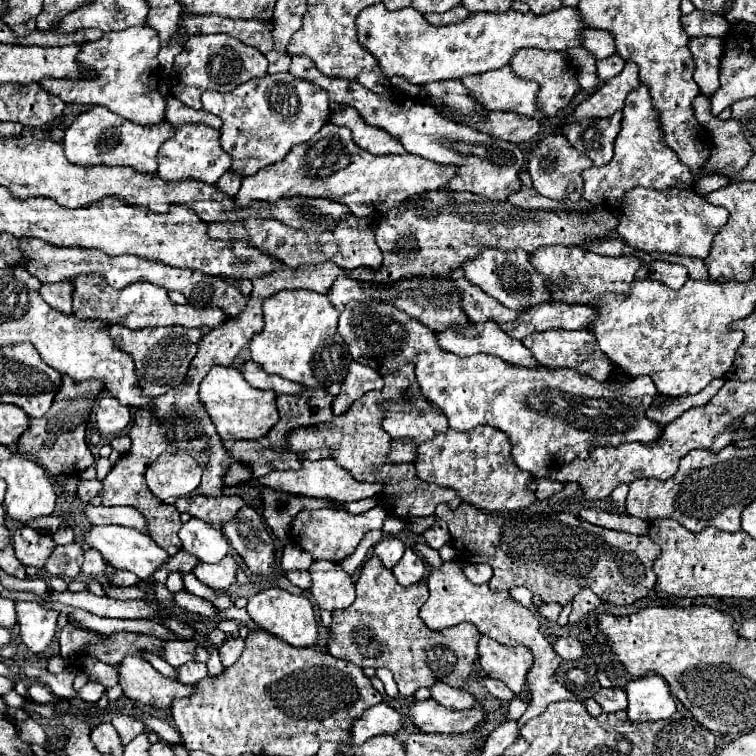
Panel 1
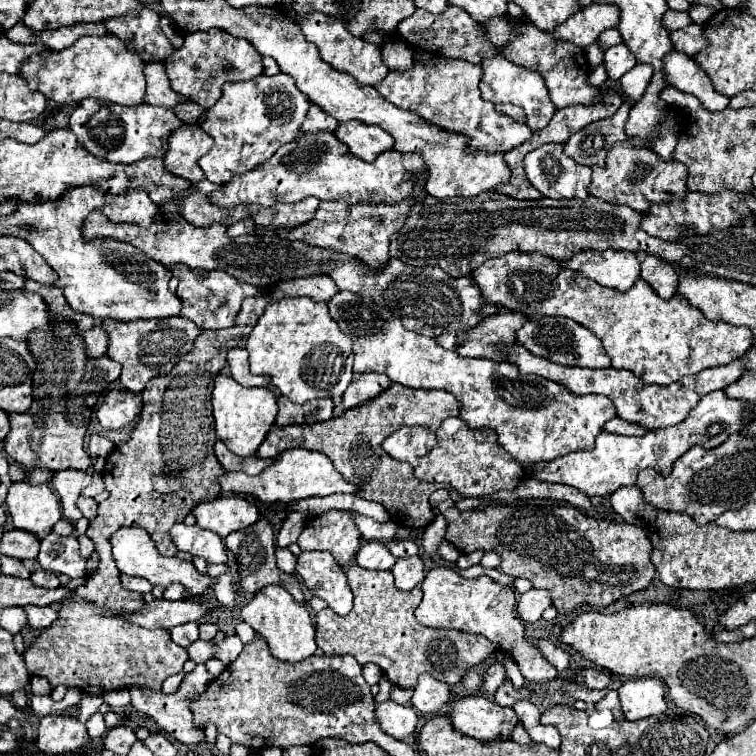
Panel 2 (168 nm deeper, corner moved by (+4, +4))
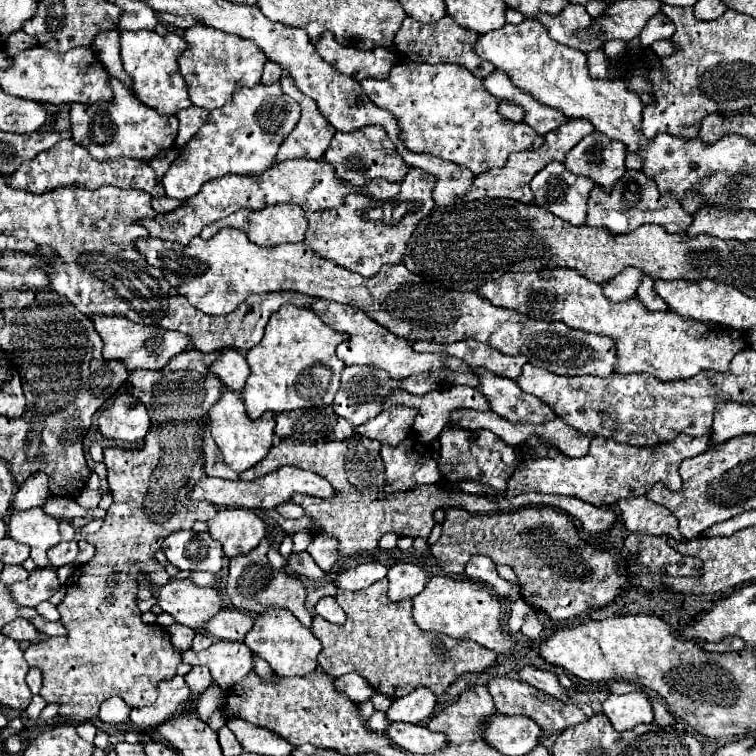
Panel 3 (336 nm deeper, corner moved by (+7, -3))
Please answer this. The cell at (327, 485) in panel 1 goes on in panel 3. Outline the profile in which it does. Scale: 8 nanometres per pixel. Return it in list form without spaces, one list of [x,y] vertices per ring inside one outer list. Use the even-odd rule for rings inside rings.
[[[281,466],[261,478],[255,478],[251,482],[243,480],[223,480],[223,478],[209,478],[205,476],[201,482],[195,484],[195,488],[189,492],[189,498],[193,500],[209,500],[219,508],[261,508],[261,510],[275,510],[283,502],[291,502],[295,494],[309,494],[319,498],[333,498],[333,486],[319,474],[301,470],[297,466]]]

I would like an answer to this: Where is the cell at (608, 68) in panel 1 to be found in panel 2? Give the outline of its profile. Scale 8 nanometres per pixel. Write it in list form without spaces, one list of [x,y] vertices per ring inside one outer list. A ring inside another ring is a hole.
[[[622,43],[608,49],[606,55],[604,55],[604,67],[606,67],[606,73],[608,73],[610,81],[618,81],[634,65],[636,65],[636,59],[632,57],[632,53]]]

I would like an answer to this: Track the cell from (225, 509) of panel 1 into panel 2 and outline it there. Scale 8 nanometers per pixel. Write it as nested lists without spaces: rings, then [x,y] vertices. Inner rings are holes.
[[[218,497],[194,507],[194,517],[200,527],[228,537],[228,533],[246,529],[260,519],[258,509],[242,497]]]

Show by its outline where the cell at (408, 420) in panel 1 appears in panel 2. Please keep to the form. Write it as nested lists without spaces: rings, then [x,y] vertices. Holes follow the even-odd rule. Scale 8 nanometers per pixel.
[[[400,427],[396,433],[384,439],[382,447],[390,457],[410,463],[416,467],[420,457],[424,457],[436,445],[436,435],[424,427]]]

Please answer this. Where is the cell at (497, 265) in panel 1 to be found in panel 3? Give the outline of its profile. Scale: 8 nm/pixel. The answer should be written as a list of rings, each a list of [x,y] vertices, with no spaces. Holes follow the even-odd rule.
[[[543,268],[537,272],[505,272],[501,278],[485,282],[479,296],[501,308],[527,314],[533,320],[565,322],[571,328],[603,334],[615,340],[619,374],[651,374],[663,382],[683,380],[701,370],[727,372],[731,358],[747,348],[743,332],[729,327],[709,326],[707,322],[685,320],[671,310],[651,312],[637,296],[625,302],[611,302],[603,296],[601,286],[567,268]]]

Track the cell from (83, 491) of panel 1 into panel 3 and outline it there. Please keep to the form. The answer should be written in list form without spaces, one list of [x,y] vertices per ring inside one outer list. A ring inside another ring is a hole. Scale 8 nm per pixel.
[[[85,488],[85,490],[77,496],[77,502],[79,502],[83,508],[97,508],[101,496],[103,496],[103,492],[95,492],[95,490]]]

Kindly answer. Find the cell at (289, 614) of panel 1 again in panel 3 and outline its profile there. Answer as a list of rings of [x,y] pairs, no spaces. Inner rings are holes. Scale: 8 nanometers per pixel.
[[[267,606],[261,614],[257,614],[253,628],[245,636],[245,644],[257,656],[267,660],[279,676],[305,676],[313,672],[317,668],[317,656],[321,652],[321,642],[309,632],[309,628],[303,626],[289,610],[279,606]]]

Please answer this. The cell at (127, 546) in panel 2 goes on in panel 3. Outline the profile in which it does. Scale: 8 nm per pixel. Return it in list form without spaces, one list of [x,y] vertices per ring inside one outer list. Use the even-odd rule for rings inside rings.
[[[139,574],[137,584],[141,588],[151,590],[157,598],[157,606],[161,606],[163,612],[169,612],[175,618],[175,622],[193,630],[203,630],[203,620],[209,620],[209,616],[215,616],[221,610],[217,590],[201,588],[189,578],[175,578],[163,586],[157,586],[149,580],[149,576]]]

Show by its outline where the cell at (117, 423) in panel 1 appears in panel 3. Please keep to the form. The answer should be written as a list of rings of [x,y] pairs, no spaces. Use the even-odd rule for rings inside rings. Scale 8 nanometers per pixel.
[[[129,392],[115,396],[113,404],[99,414],[99,432],[105,438],[137,442],[143,440],[151,426],[147,408]]]

